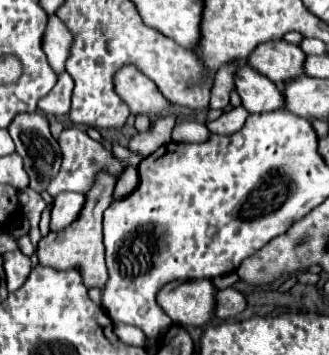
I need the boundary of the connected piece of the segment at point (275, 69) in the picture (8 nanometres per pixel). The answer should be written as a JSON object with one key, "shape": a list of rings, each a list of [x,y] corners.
{"shape":[[[266,41],[254,49],[248,57],[248,65],[266,75],[276,85],[282,85],[294,77],[304,75],[304,53],[298,45],[288,41]]]}

